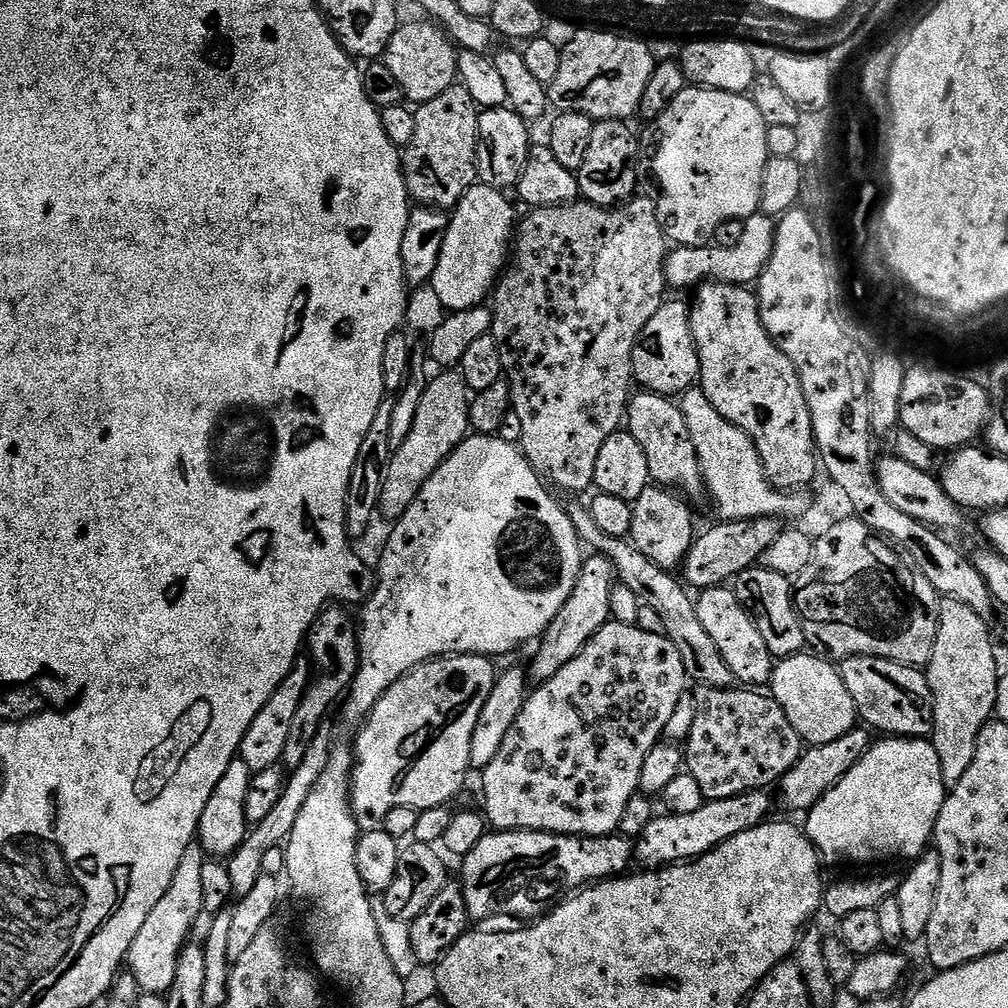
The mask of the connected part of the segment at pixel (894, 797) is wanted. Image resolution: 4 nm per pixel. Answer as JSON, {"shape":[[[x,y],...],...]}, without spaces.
{"shape":[[[928,738],[881,740],[806,813],[808,841],[825,861],[872,864],[891,856],[916,858],[933,839],[946,795],[938,750]]]}

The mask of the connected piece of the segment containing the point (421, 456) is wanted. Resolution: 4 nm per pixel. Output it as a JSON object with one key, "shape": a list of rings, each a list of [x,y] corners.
{"shape":[[[444,370],[436,375],[440,376],[427,381],[422,394],[422,402],[418,402],[418,414],[414,414],[414,426],[410,426],[410,434],[406,438],[406,442],[402,442],[402,446],[393,451],[388,461],[388,468],[384,472],[384,485],[378,512],[381,517],[385,516],[388,522],[399,520],[402,514],[406,514],[406,510],[410,510],[410,502],[414,502],[414,498],[418,498],[418,490],[422,490],[422,486],[426,486],[430,474],[434,474],[434,470],[438,470],[438,466],[442,466],[445,458],[465,440],[470,432],[468,426],[470,393],[464,387],[463,380],[452,370]]]}

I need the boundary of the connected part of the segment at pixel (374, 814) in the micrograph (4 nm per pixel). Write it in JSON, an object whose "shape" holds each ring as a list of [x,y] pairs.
{"shape":[[[437,656],[398,678],[398,682],[378,698],[374,710],[359,725],[354,747],[350,805],[361,833],[379,829],[386,814],[398,810],[398,806],[417,810],[439,808],[463,790],[472,768],[470,737],[474,735],[482,706],[486,706],[486,698],[490,698],[496,685],[498,668],[492,664],[495,663],[486,656]]]}

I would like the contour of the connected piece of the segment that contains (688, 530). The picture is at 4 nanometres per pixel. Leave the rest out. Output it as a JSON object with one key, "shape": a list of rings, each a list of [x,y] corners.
{"shape":[[[650,486],[642,490],[637,500],[631,501],[632,506],[632,531],[630,543],[644,555],[651,564],[658,566],[664,572],[675,573],[684,563],[685,556],[692,549],[694,531],[692,532],[692,512],[688,509],[689,501],[675,491],[659,486]]]}

